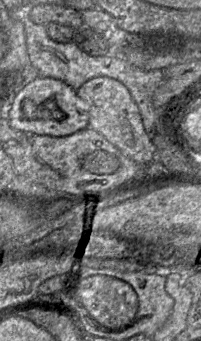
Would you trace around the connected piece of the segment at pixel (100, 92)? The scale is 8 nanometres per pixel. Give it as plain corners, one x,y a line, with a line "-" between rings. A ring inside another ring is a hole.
106,76
92,78
78,90
78,96
89,107
89,120
86,128
102,134
124,156
135,163
151,161
151,142
149,141
140,121
138,108
128,89
118,80

